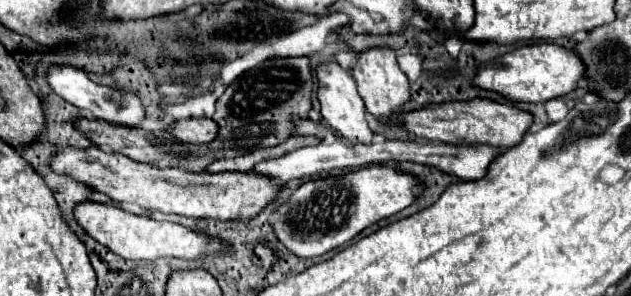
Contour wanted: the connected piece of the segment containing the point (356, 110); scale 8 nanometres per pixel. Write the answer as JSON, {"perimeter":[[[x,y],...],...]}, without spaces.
{"perimeter":[[[324,61],[324,63],[318,63],[318,67],[316,67],[316,79],[318,79],[318,101],[322,107],[324,121],[340,133],[340,137],[342,137],[342,141],[346,141],[346,145],[370,143],[374,133],[368,127],[366,107],[364,107],[362,97],[358,95],[356,81],[352,79],[352,75],[346,69],[342,69],[336,61]]]}

